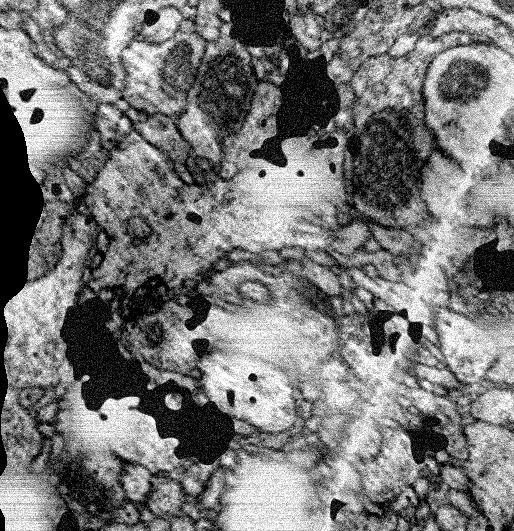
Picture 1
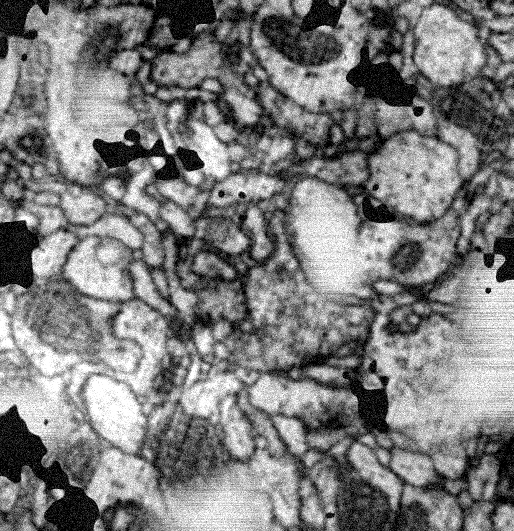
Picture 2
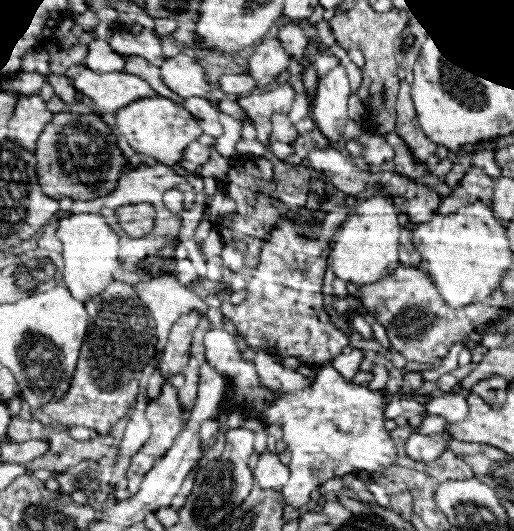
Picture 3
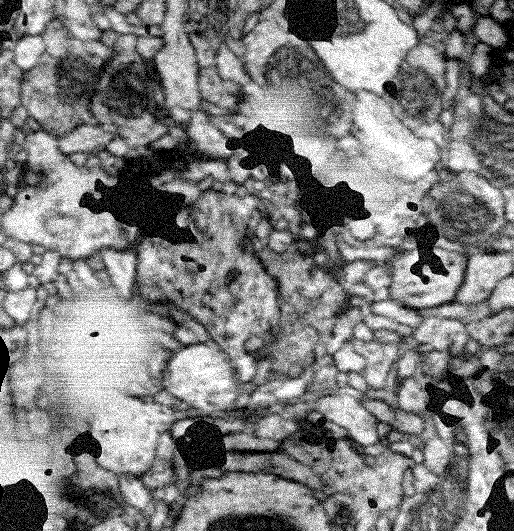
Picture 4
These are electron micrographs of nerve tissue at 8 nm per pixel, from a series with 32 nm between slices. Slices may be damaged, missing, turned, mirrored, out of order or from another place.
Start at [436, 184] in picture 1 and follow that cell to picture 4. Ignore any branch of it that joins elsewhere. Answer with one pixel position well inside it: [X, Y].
[393, 151]

